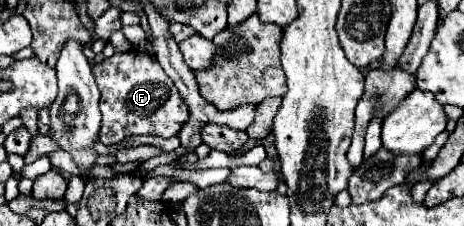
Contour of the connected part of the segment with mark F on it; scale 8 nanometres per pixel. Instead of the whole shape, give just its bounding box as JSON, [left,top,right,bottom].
[93,48,187,146]

